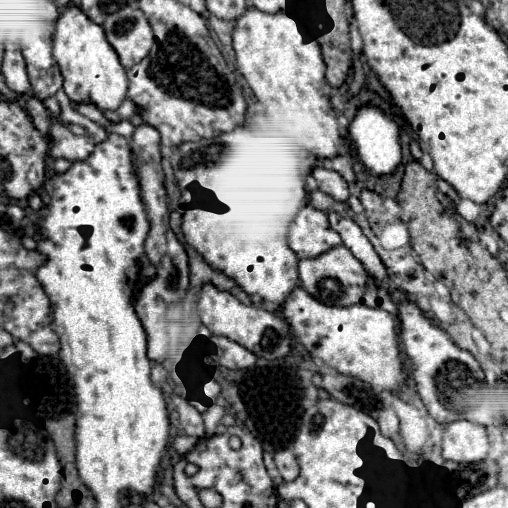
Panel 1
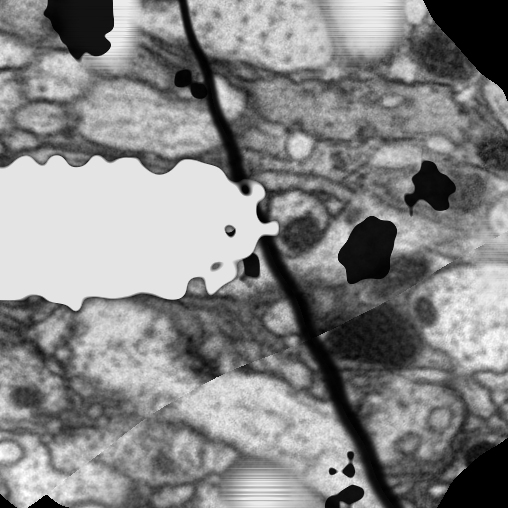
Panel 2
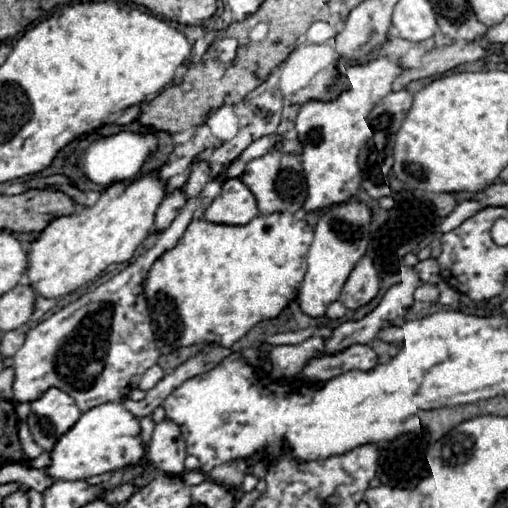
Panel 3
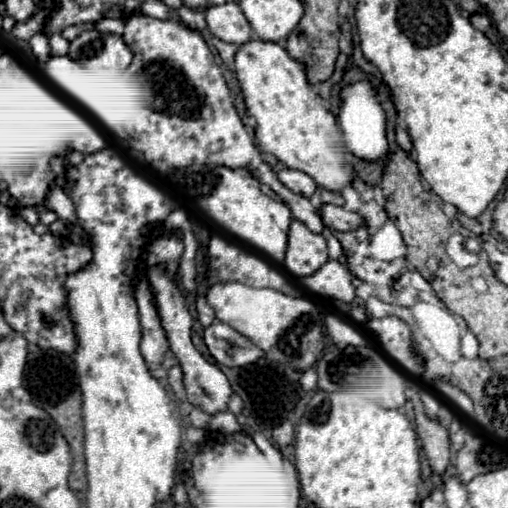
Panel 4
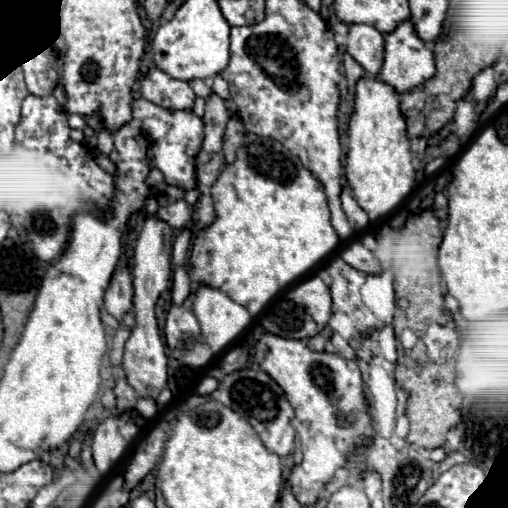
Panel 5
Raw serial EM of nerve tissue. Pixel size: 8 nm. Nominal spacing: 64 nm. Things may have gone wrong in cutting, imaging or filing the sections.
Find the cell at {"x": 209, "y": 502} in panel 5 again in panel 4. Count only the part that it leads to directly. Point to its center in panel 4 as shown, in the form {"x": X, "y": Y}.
{"x": 350, "y": 457}

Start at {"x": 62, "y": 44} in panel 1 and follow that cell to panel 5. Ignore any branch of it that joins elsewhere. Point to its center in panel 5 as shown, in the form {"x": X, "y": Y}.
{"x": 194, "y": 44}

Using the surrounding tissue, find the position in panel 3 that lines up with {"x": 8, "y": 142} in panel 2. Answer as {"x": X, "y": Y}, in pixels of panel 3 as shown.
{"x": 0, "y": 354}

